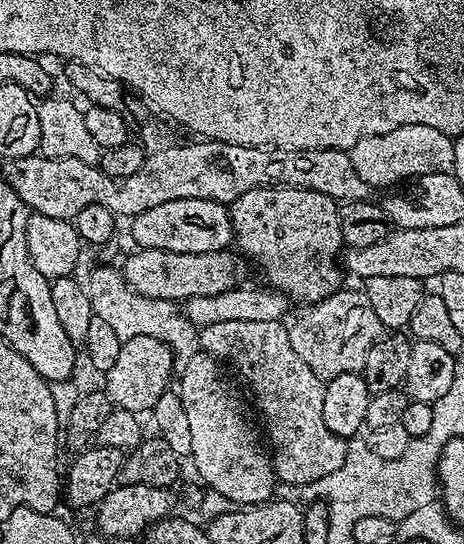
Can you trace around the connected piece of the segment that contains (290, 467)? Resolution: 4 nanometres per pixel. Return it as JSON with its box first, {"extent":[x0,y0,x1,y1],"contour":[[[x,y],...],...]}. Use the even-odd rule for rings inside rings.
{"extent":[199,321,349,489],"contour":[[[218,321],[218,325],[199,328],[199,333],[200,350],[218,361],[229,359],[244,378],[243,386],[252,390],[268,430],[272,468],[281,484],[299,489],[330,477],[334,469],[342,469],[349,440],[330,433],[322,417],[325,380],[319,379],[314,369],[294,353],[288,327],[283,322]]]}

